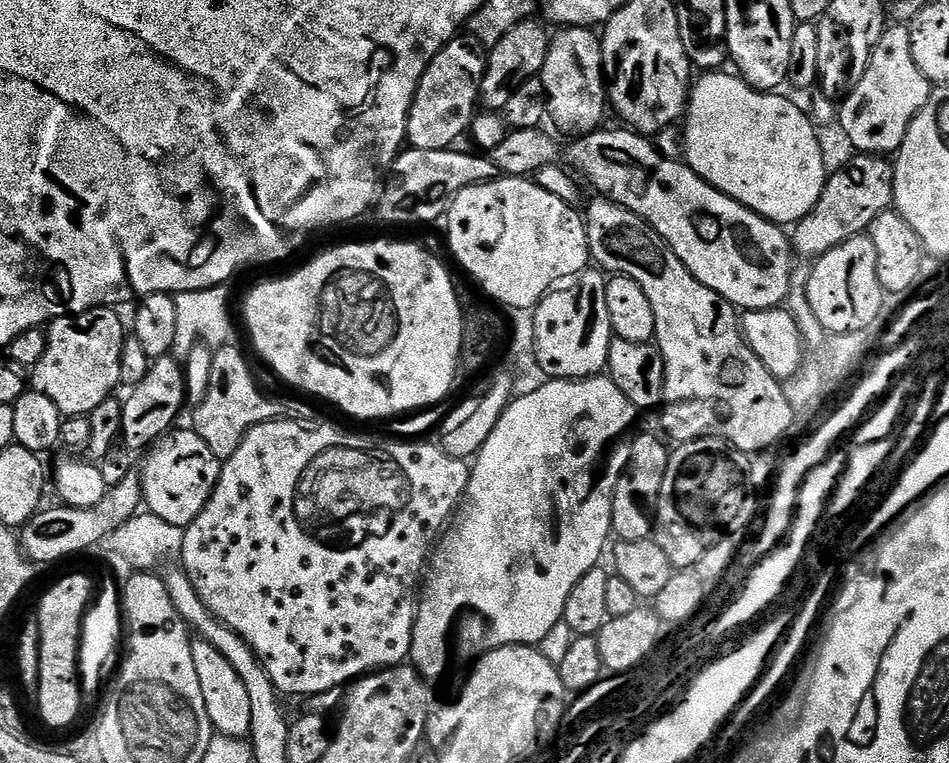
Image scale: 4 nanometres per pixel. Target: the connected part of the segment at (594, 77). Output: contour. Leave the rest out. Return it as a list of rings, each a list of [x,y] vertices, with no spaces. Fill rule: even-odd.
[[[561,27],[551,33],[546,62],[539,80],[546,97],[546,116],[564,132],[587,134],[597,131],[604,120],[604,108],[609,107],[604,79],[604,63],[600,49],[601,37],[592,28]]]

